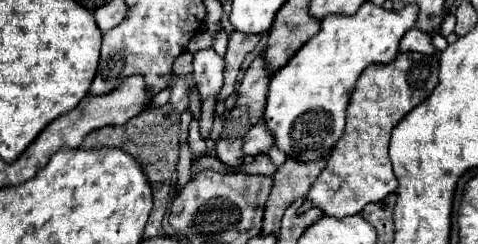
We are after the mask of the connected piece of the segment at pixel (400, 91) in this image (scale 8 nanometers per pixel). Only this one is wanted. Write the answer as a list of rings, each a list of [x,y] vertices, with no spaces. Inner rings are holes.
[[[417,52],[399,54],[389,66],[369,66],[351,94],[345,132],[333,146],[325,170],[315,178],[307,200],[321,208],[325,216],[345,218],[359,214],[369,202],[379,202],[387,194],[395,192],[397,178],[391,170],[391,160],[387,154],[391,130],[395,124],[419,106],[437,86],[439,56],[425,56]]]

